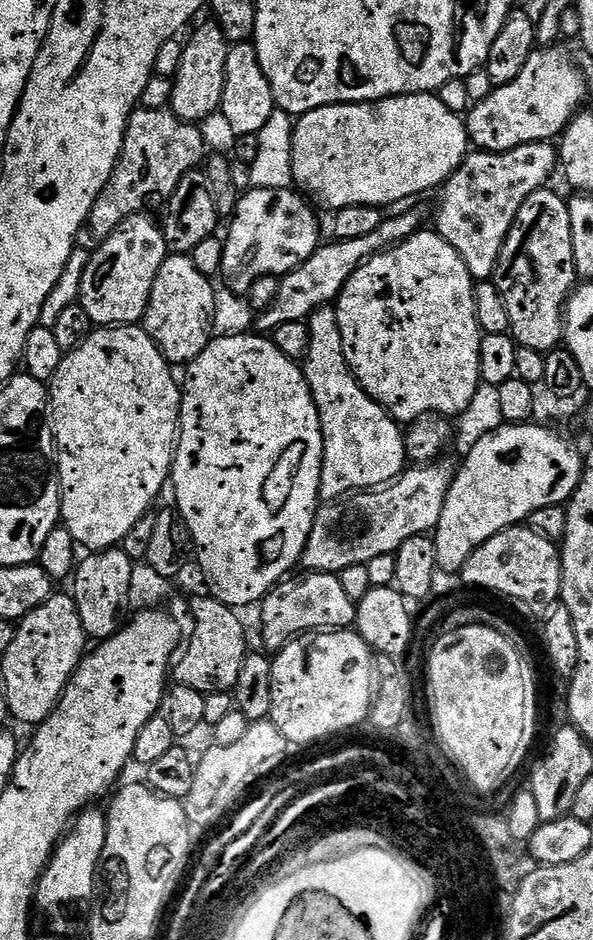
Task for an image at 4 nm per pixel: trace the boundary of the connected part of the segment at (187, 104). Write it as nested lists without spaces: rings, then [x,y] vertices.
[[[215,22],[204,24],[184,44],[182,62],[174,77],[170,108],[182,120],[203,122],[220,104],[224,92],[224,71],[228,68],[229,41]]]

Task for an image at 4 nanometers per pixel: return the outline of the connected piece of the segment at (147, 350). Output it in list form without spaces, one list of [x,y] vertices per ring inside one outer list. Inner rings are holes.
[[[100,326],[75,348],[65,355],[62,366],[58,368],[58,374],[50,382],[50,404],[55,415],[68,423],[68,432],[72,435],[72,441],[68,444],[68,457],[61,459],[58,464],[60,477],[60,519],[63,527],[70,530],[70,534],[76,540],[81,549],[92,552],[103,552],[105,548],[114,548],[123,545],[125,538],[144,516],[153,511],[152,503],[160,496],[164,484],[169,483],[172,475],[172,463],[176,460],[176,446],[180,439],[180,402],[182,388],[176,384],[176,376],[173,365],[164,357],[156,341],[151,334],[140,326]]]

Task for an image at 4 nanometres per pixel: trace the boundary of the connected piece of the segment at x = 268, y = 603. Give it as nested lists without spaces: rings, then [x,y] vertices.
[[[313,572],[297,580],[285,579],[276,585],[262,601],[260,612],[260,636],[272,654],[286,647],[297,636],[315,633],[317,630],[348,630],[356,622],[357,601],[346,594],[339,575],[335,572]]]

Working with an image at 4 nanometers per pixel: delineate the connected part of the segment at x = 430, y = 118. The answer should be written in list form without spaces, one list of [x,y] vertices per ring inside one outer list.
[[[418,92],[414,96],[392,96],[389,100],[373,100],[367,104],[331,104],[304,112],[301,117],[294,124],[292,163],[295,169],[304,167],[316,179],[313,190],[332,210],[363,204],[396,204],[419,192],[439,189],[470,152],[465,117],[459,112],[451,112],[436,94]]]

